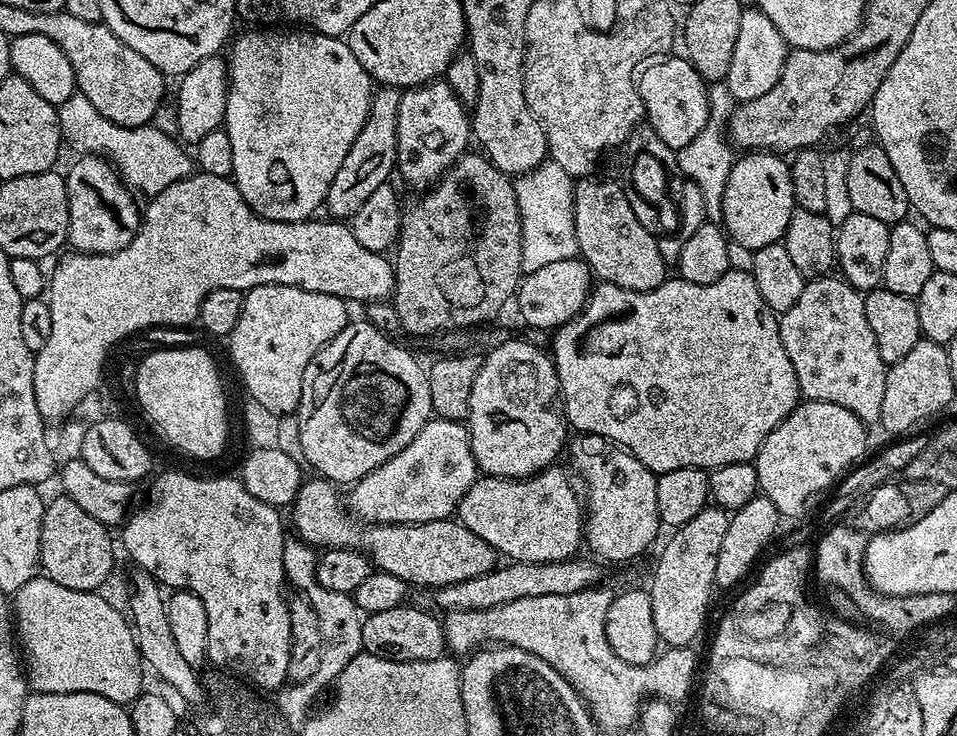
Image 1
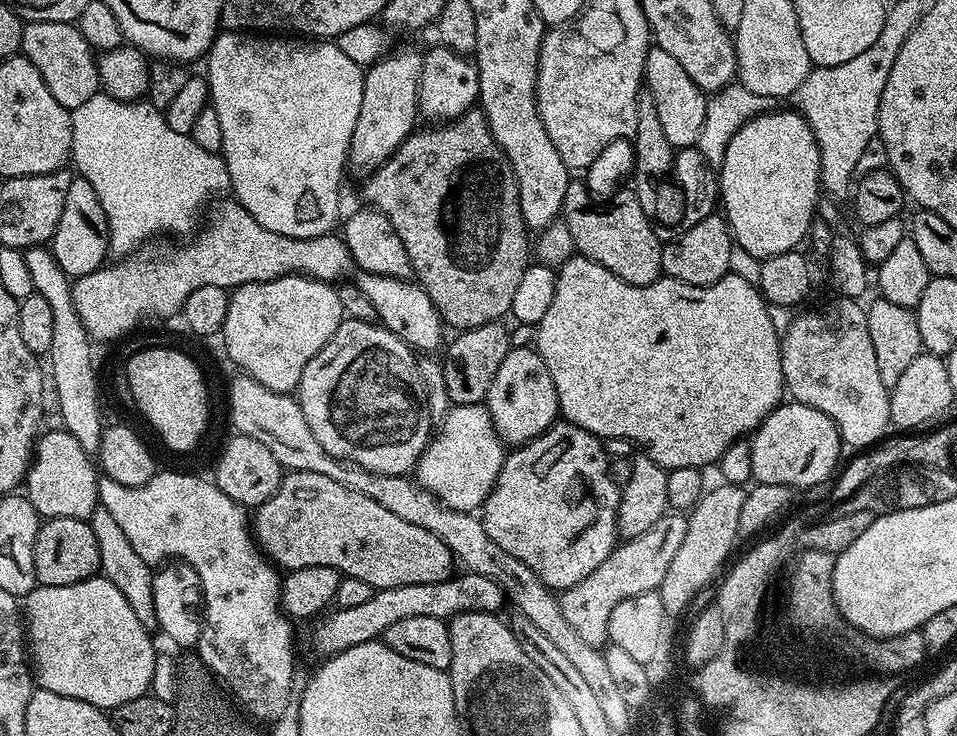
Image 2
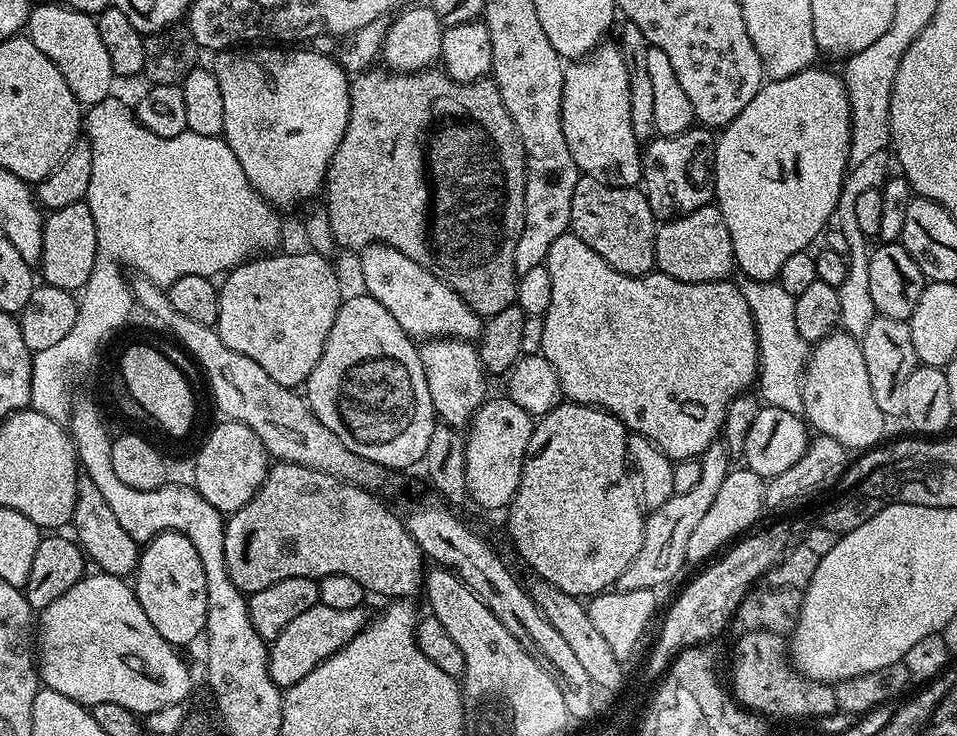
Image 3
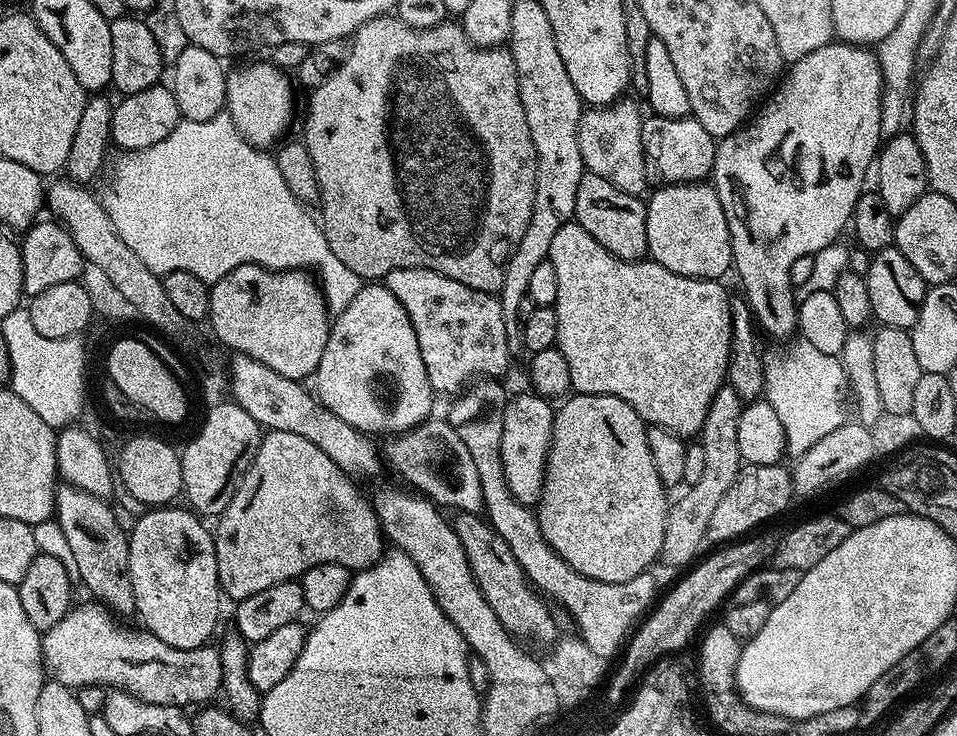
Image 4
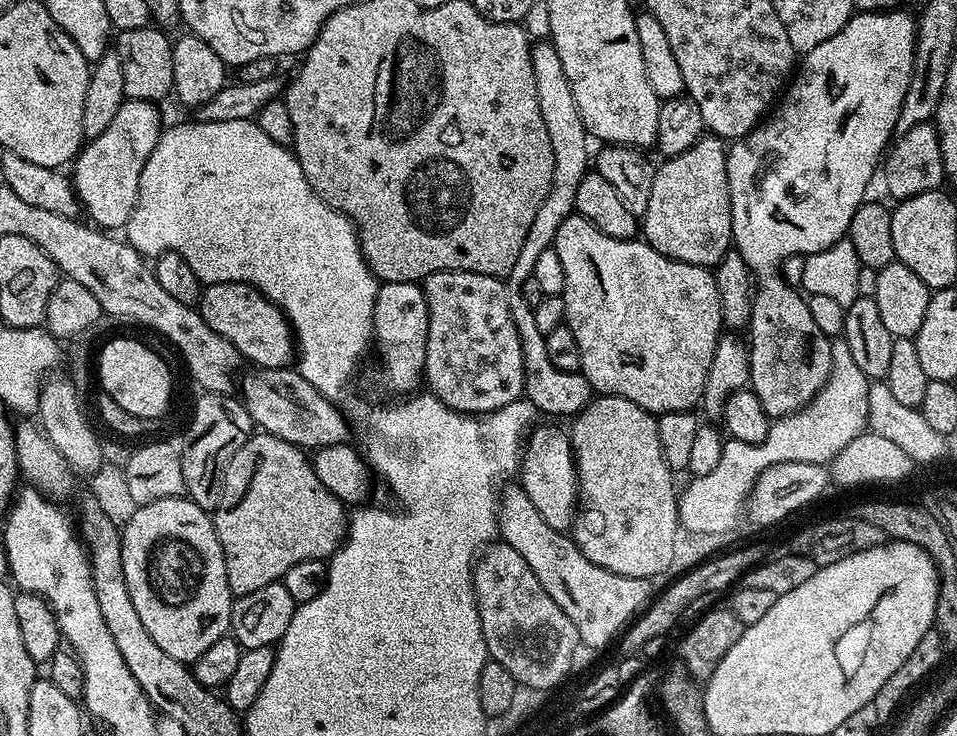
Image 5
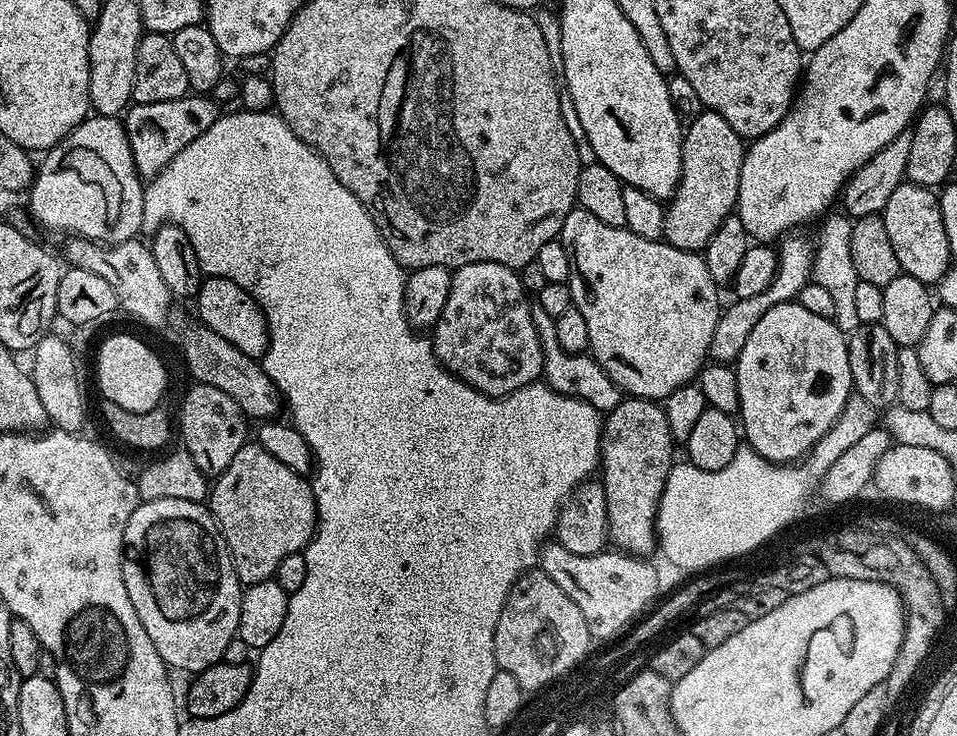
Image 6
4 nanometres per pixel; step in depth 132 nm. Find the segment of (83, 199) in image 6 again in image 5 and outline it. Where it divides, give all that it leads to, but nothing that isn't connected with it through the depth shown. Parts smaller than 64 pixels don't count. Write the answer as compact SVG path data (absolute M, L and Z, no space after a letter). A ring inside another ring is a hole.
M125 99L124 104L118 106L118 114L114 114L110 126L106 126L106 130L102 130L102 134L98 134L98 138L88 140L80 149L80 155L71 165L70 179L72 187L76 189L76 196L80 199L80 207L86 216L88 212L87 219L101 229L123 229L127 225L128 219L132 217L132 211L138 202L142 170L146 166L154 146L160 141L162 123L160 124L160 112L156 108L159 107L150 100Z

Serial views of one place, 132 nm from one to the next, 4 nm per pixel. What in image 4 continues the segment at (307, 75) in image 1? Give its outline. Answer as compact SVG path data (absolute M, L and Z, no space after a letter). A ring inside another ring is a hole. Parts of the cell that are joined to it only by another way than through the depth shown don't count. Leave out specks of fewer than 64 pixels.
M270 62L248 64L245 68L231 69L228 72L228 81L226 82L227 114L234 122L236 129L258 148L271 149L292 124L293 81L291 79L288 81L284 76L287 75Z

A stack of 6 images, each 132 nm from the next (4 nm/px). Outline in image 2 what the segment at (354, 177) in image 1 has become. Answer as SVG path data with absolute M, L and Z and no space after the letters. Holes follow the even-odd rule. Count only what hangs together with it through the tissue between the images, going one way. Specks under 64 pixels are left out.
M412 48L389 51L364 72L362 86L362 110L358 110L358 122L354 125L352 149L348 152L347 167L359 178L367 178L381 168L396 152L406 137L417 127L418 86L422 78L423 55Z

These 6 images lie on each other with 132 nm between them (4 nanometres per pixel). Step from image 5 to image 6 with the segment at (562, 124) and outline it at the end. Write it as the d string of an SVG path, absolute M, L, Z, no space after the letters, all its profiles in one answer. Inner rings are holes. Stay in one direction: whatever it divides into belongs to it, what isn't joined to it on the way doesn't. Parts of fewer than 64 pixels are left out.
M538 302L532 304L532 317L534 318L534 330L538 330L538 338L542 342L542 354L544 355L543 383L567 396L576 396L582 402L594 406L602 414L610 413L614 406L618 406L622 399L620 388L598 366L598 362L591 354L583 352L567 352L558 346L558 330L553 313L547 312Z

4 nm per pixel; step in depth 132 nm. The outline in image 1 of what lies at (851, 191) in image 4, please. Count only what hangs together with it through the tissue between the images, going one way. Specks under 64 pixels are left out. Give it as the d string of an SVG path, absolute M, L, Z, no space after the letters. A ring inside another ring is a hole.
M755 150L740 157L732 165L724 197L720 199L719 211L724 212L723 227L735 243L753 250L779 244L784 239L786 226L790 226L792 213L798 208L789 161L780 154Z

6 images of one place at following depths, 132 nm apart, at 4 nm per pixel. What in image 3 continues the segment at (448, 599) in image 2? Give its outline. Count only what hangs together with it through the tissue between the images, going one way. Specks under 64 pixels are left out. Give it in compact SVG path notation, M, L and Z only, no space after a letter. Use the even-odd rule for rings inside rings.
M318 603L310 606L310 610L305 610L303 614L298 614L298 618L286 622L282 634L278 634L278 638L270 642L268 649L268 673L277 688L293 688L298 681L306 678L306 674L310 674L310 670L314 670L323 660L347 646L364 629L365 624L369 623L370 616L364 611L363 607L333 610L331 606Z

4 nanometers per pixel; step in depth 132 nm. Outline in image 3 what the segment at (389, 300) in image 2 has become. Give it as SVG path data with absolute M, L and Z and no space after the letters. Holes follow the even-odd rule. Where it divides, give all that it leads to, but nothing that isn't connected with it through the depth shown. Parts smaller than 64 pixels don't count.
M441 338L421 343L419 349L422 374L426 374L430 402L437 417L452 428L463 429L490 396L490 376L477 354L477 345L466 340Z

